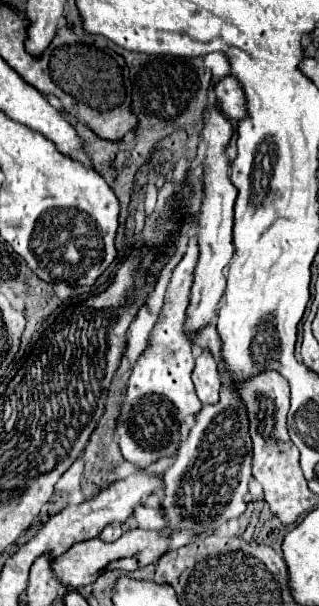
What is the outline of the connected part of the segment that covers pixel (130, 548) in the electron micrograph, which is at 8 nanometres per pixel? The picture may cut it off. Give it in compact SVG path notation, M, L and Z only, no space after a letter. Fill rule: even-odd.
M133 529L133 531L123 533L113 543L105 543L99 537L95 537L95 539L81 541L81 543L73 545L69 551L65 551L61 557L57 557L53 563L53 569L65 587L79 589L83 585L95 583L95 579L103 571L109 571L109 569L135 571L135 569L141 569L149 563L155 563L161 557L161 553L167 551L169 541L171 541L171 535L167 531L157 531L157 529L147 529L147 531L145 529Z

